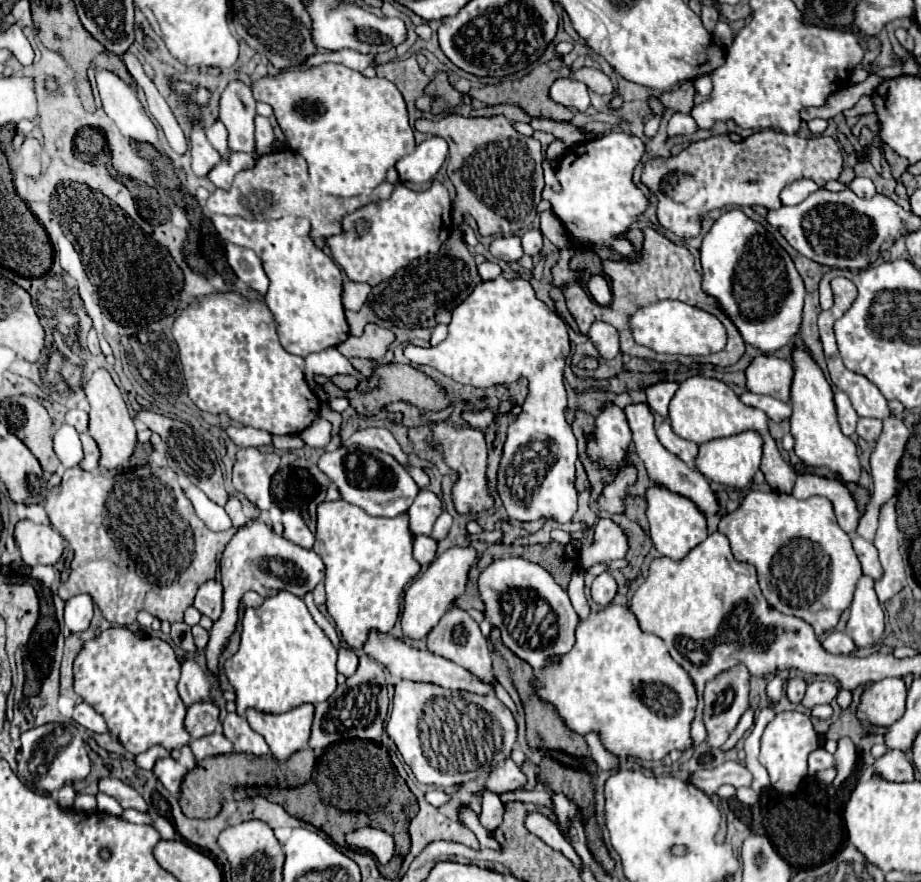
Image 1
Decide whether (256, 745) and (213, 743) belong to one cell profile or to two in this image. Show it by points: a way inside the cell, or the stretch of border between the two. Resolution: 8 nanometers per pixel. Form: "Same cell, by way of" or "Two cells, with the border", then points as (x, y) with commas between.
Two cells, with the border (221, 728), (224, 733), (224, 736), (226, 736), (226, 738), (228, 738), (228, 740), (232, 742), (233, 751)

